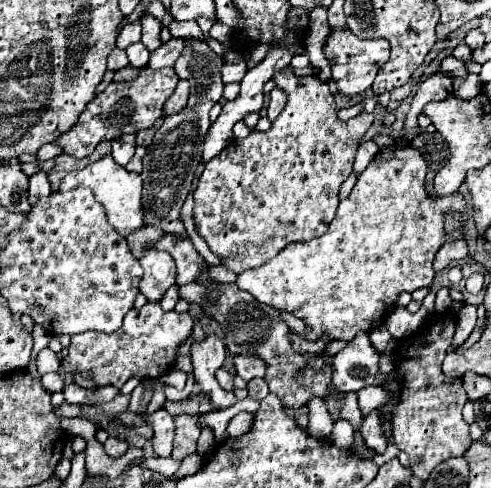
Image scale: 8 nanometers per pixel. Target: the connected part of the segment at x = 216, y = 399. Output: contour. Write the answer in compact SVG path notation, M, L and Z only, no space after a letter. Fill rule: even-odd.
M205 336L201 344L195 344L191 348L191 360L195 382L201 388L199 394L207 396L215 410L231 408L237 402L235 394L223 390L215 378L215 372L221 368L225 360L225 344L217 336Z

